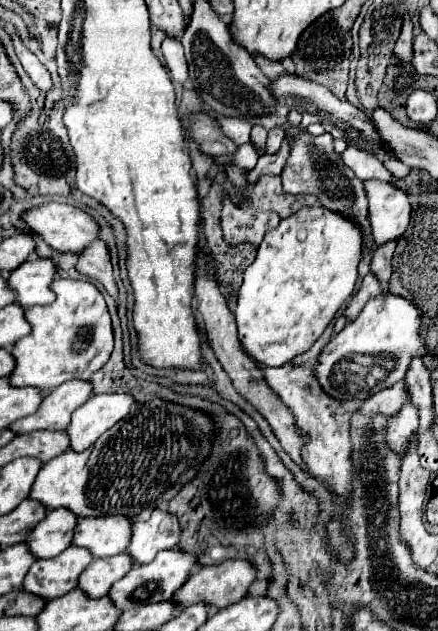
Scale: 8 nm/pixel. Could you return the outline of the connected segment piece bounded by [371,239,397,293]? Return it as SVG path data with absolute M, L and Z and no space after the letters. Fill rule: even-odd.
M397 239L387 241L383 245L379 245L373 253L373 261L371 261L371 271L379 277L381 285L383 285L383 293L387 293L387 281L391 277L391 259L397 247Z

